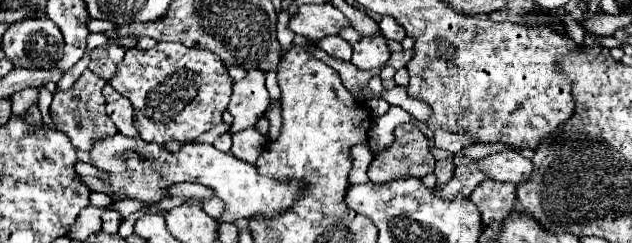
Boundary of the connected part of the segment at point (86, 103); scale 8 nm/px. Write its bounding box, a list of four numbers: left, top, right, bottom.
[50,69,118,151]

